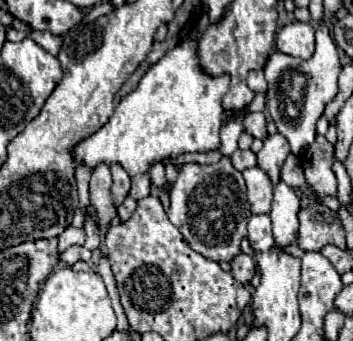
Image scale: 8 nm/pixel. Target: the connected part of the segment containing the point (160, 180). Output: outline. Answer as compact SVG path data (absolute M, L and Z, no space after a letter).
M155 163L151 167L151 183L155 183L157 187L165 187L167 181L165 179L165 163Z

